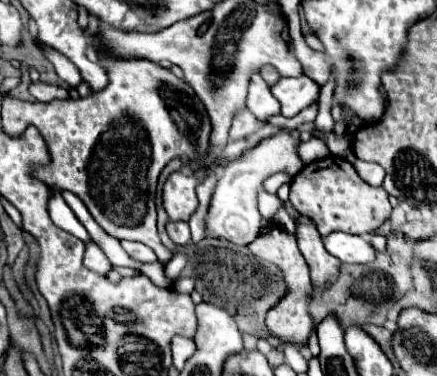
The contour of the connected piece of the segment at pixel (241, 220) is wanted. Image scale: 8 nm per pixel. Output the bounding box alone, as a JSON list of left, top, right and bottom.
[207,128,305,246]

